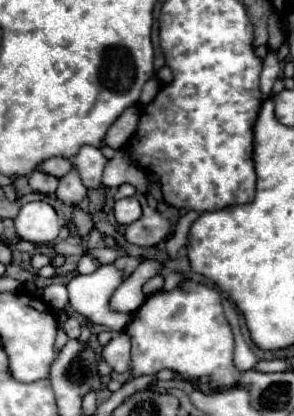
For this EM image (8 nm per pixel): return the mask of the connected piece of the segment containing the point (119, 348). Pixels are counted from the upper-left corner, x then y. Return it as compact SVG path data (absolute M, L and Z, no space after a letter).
M116 333L108 345L102 349L104 361L116 371L124 373L130 367L130 337L126 333Z

